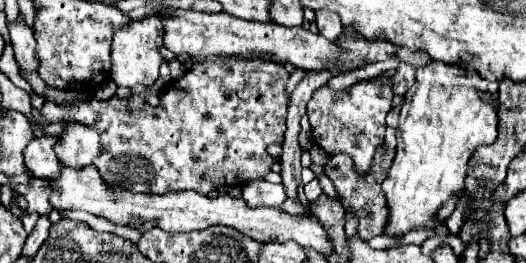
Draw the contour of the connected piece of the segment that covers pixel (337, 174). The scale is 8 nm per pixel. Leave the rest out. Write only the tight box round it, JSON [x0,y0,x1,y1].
[324,107,400,241]

